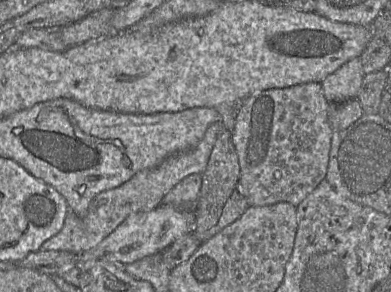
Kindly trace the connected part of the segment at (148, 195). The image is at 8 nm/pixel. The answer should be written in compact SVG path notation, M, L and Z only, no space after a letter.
M221 120L214 122L207 128L204 137L195 147L172 154L158 165L138 171L122 185L99 193L90 202L85 217L79 217L68 211L62 229L45 241L41 246L41 250L68 251L79 255L98 245L128 216L158 207L163 198L185 177L191 174L204 173L216 139L224 129L226 128Z

